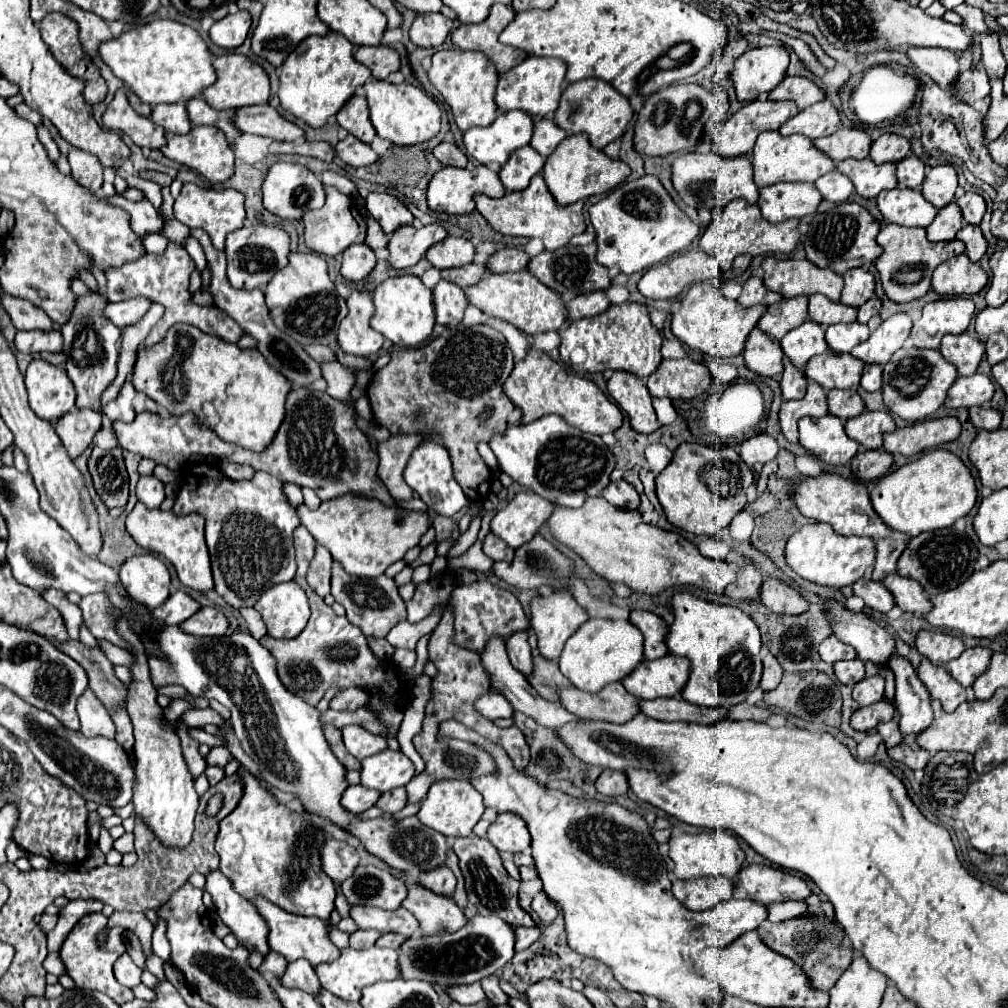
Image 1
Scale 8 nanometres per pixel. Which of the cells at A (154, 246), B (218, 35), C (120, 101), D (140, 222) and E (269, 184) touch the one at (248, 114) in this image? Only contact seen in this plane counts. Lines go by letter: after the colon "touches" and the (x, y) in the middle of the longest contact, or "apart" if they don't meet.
A: apart
B: apart
C: apart
D: apart
E: apart

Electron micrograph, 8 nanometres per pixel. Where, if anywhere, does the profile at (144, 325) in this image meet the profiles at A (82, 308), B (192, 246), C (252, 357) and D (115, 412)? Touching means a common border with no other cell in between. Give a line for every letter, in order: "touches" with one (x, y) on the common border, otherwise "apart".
A: touches (117, 366)
B: apart
C: touches (136, 359)
D: touches (115, 395)

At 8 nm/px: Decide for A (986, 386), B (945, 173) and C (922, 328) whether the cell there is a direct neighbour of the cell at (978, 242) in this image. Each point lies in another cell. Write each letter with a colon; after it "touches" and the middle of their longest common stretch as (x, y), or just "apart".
A: apart
B: apart
C: apart

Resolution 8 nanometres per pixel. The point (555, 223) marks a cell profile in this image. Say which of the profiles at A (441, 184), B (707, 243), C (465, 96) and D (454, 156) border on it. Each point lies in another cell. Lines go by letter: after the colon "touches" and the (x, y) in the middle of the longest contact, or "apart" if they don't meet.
A: touches (486, 196)
B: apart
C: apart
D: apart

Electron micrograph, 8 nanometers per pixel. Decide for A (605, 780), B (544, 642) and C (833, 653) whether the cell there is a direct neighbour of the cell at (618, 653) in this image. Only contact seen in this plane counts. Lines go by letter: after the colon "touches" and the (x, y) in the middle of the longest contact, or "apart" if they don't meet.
A: apart
B: touches (570, 636)
C: apart

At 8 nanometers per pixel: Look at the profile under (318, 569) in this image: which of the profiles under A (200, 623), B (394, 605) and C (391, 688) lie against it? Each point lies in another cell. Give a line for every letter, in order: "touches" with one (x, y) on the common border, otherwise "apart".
A: apart
B: touches (331, 576)
C: touches (307, 572)

